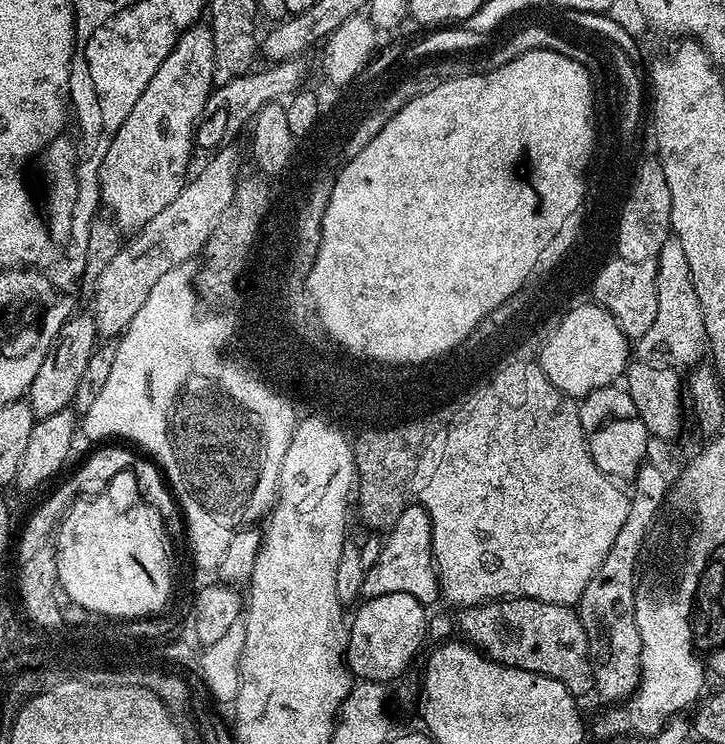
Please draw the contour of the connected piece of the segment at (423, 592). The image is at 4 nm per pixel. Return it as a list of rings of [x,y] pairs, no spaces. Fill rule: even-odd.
[[[409,503],[408,508],[398,514],[398,522],[386,533],[378,562],[364,573],[361,597],[373,600],[382,594],[410,594],[410,598],[418,598],[425,606],[441,599],[436,565],[432,563],[432,523],[421,504]]]

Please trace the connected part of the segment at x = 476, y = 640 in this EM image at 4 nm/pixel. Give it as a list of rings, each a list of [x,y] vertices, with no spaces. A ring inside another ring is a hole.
[[[517,596],[515,598],[501,598],[498,600],[490,600],[483,604],[478,604],[474,608],[463,609],[458,616],[458,628],[462,633],[463,639],[467,643],[471,644],[474,648],[479,648],[485,656],[489,656],[491,660],[497,660],[500,664],[505,664],[511,668],[517,668],[518,670],[530,670],[534,674],[542,674],[543,676],[549,676],[554,678],[558,682],[562,682],[566,686],[566,690],[571,692],[573,696],[577,698],[583,698],[587,692],[591,693],[594,688],[594,674],[592,673],[592,663],[588,657],[588,639],[586,638],[586,630],[584,624],[580,620],[580,613],[575,607],[566,604],[551,604],[550,602],[542,602],[541,600],[531,600],[525,596]]]

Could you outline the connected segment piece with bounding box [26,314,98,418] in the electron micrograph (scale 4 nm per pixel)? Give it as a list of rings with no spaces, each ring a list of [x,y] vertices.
[[[73,314],[62,326],[62,330],[52,341],[46,358],[42,358],[42,366],[38,366],[38,374],[34,374],[34,382],[28,387],[26,399],[32,408],[33,417],[39,418],[65,411],[75,401],[78,394],[78,382],[82,382],[82,374],[86,374],[86,362],[90,362],[90,354],[98,346],[98,335],[91,315]]]

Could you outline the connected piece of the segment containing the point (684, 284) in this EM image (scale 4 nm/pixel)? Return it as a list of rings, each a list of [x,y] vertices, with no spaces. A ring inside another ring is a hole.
[[[675,238],[668,239],[656,256],[656,289],[658,290],[658,314],[654,314],[654,323],[650,330],[635,341],[635,359],[653,364],[659,368],[692,370],[705,359],[708,335],[704,325],[702,306],[690,278],[690,262],[686,262],[686,250]]]

